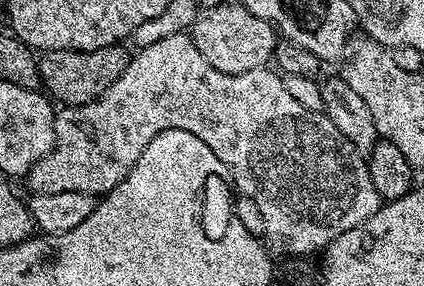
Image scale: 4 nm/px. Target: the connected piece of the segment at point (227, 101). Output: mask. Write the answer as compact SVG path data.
M177 32L152 46L138 48L136 54L131 55L130 65L124 70L124 74L120 74L120 78L116 78L116 82L112 86L108 86L108 90L100 98L87 104L59 107L54 114L54 149L44 158L40 158L40 162L36 162L36 166L32 166L32 170L27 172L24 177L24 183L36 196L64 194L64 190L76 190L80 194L101 198L111 192L117 184L124 182L128 170L132 170L132 166L136 166L140 154L144 154L148 142L152 142L152 138L156 138L156 134L173 128L188 130L188 134L196 134L196 138L200 138L200 142L204 142L204 146L208 146L208 150L212 150L212 154L216 154L216 158L220 158L223 169L227 173L230 171L228 176L233 187L241 195L252 198L260 208L266 227L265 239L271 245L274 243L276 247L283 248L284 251L291 252L294 256L306 256L309 252L321 253L326 245L331 244L336 238L340 238L340 234L344 234L344 230L352 230L356 226L360 226L360 222L372 218L372 214L376 214L376 210L380 206L380 197L376 194L376 186L372 186L372 178L366 165L367 157L360 155L356 146L352 146L352 142L348 142L348 138L344 138L344 134L340 134L340 130L336 130L336 126L332 126L332 118L328 118L323 111L313 112L300 106L300 102L296 102L296 98L292 98L292 94L288 94L282 76L269 67L248 70L244 74L224 74L220 70L216 70L216 66L212 66L208 62L208 58L204 58L204 54L200 54L193 35L186 32Z

